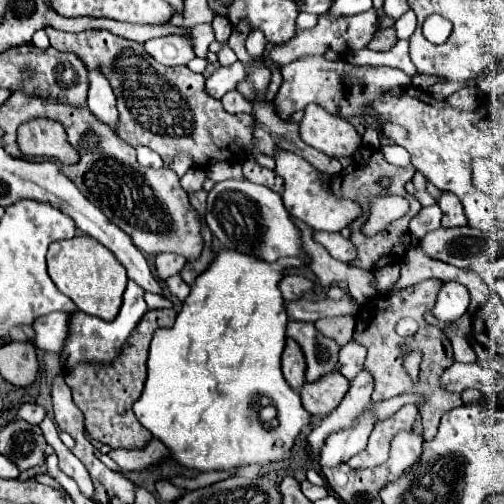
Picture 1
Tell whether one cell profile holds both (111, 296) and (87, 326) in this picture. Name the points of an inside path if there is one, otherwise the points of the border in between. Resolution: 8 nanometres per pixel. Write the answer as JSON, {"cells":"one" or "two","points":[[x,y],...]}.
{"cells":"two","points":[[76,310],[82,311],[87,315],[103,319],[103,321],[112,321],[119,314],[122,305],[122,298],[125,289],[128,285],[128,280]]}

